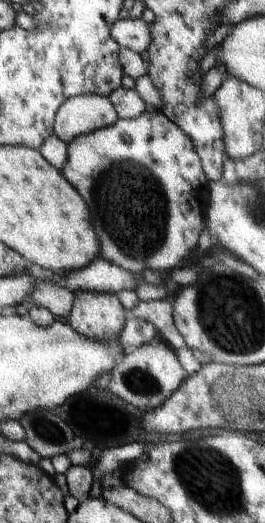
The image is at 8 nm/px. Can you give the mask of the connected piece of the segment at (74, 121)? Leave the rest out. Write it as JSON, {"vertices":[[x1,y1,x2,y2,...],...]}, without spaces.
{"vertices":[[82,94,67,99,58,108,53,134,68,143,79,135,110,127,119,118,109,96]]}

